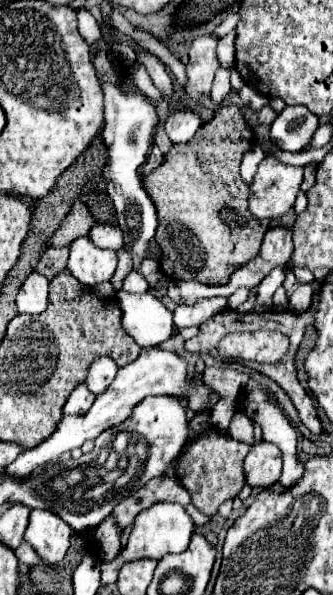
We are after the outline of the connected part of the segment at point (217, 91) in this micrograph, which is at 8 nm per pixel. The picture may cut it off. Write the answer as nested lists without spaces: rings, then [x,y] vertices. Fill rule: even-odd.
[[[219,70],[215,74],[215,84],[213,84],[213,90],[211,90],[211,102],[213,104],[221,104],[223,98],[231,92],[231,84],[229,84],[229,70]]]

